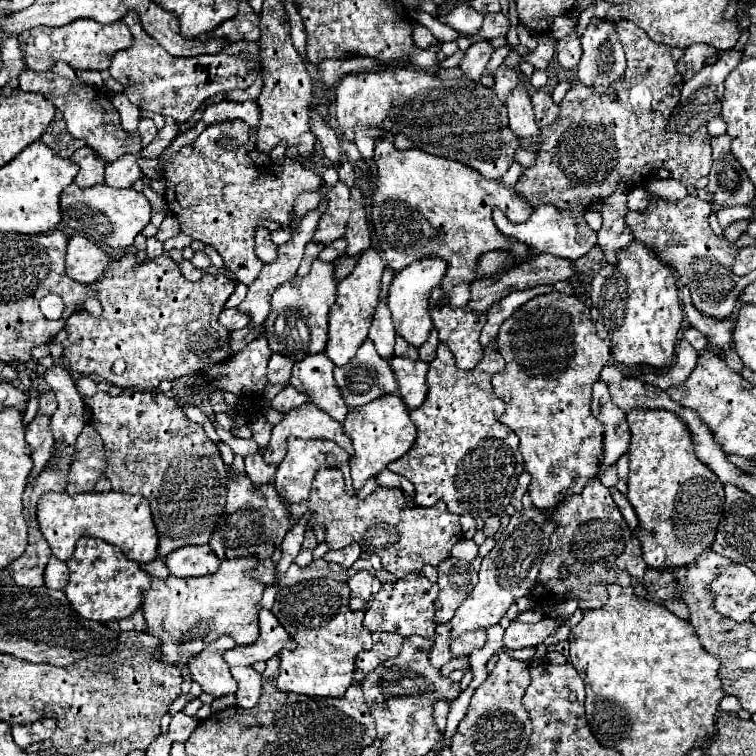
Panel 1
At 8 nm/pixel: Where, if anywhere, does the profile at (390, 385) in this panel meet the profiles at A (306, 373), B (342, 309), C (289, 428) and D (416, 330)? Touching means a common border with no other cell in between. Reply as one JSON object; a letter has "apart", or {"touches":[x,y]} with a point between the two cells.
{"A":{"touches":[339,388]},"B":{"touches":[353,355]},"C":"apart","D":"apart"}

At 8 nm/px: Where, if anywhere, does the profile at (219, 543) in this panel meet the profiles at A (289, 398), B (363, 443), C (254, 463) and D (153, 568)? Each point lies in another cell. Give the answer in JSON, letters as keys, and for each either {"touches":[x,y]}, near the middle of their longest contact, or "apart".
{"A":"apart","B":"apart","C":{"touches":[256,484]},"D":"apart"}

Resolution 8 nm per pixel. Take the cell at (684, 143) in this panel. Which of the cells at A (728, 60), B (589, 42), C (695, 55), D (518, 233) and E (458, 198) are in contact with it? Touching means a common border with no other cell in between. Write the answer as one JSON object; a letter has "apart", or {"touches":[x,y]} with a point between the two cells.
{"A":{"touches":[671,113]},"B":{"touches":[619,77]},"C":{"touches":[679,72]},"D":{"touches":[559,208]},"E":{"touches":[522,197]}}

